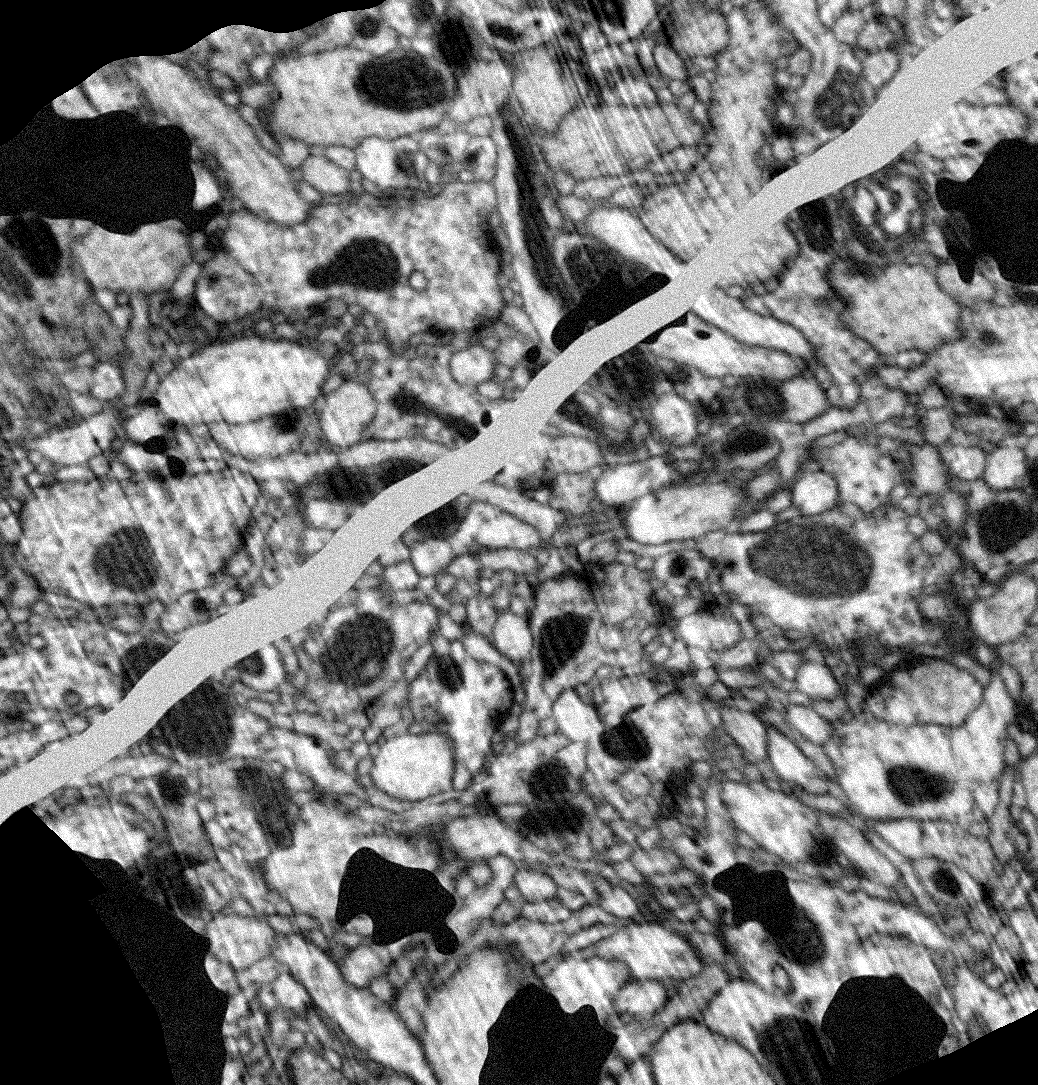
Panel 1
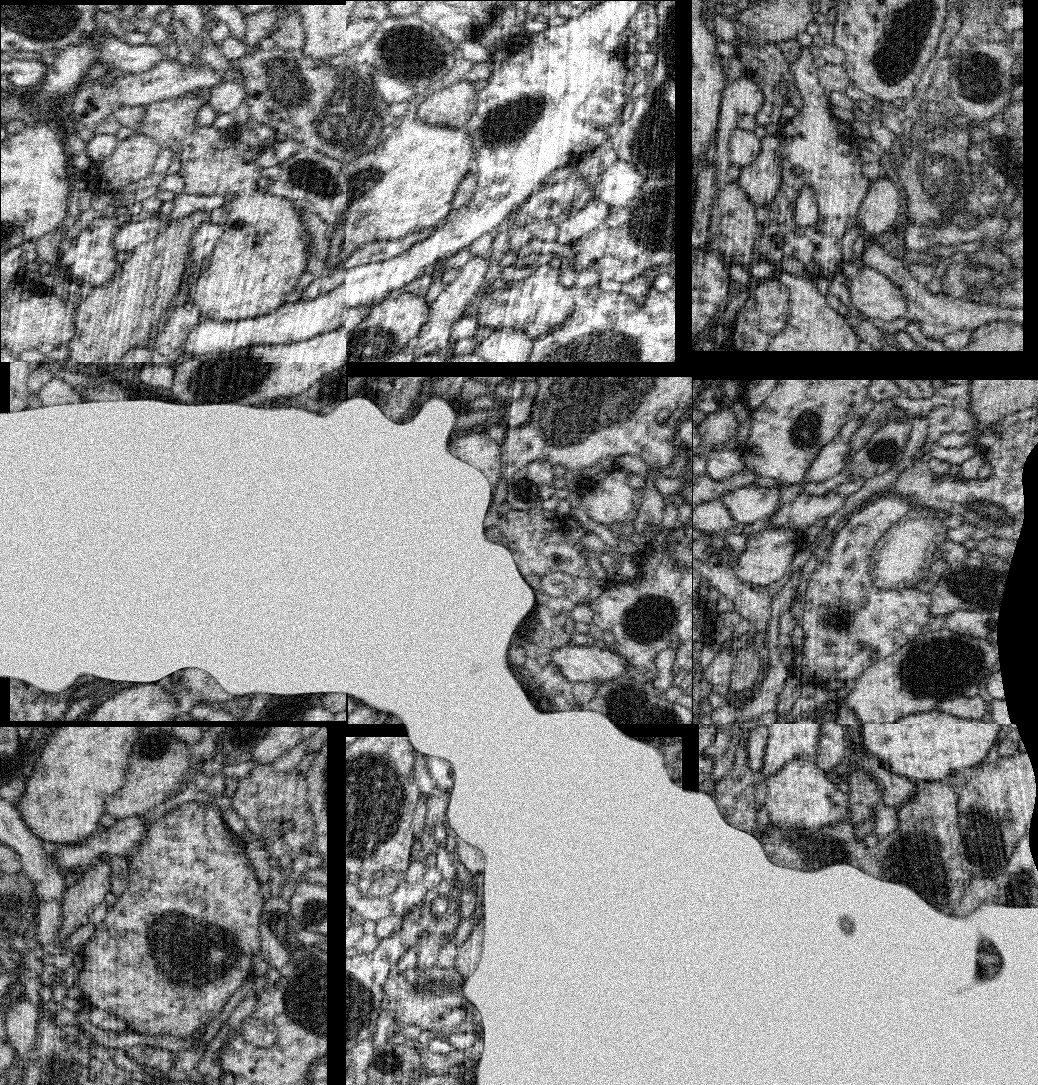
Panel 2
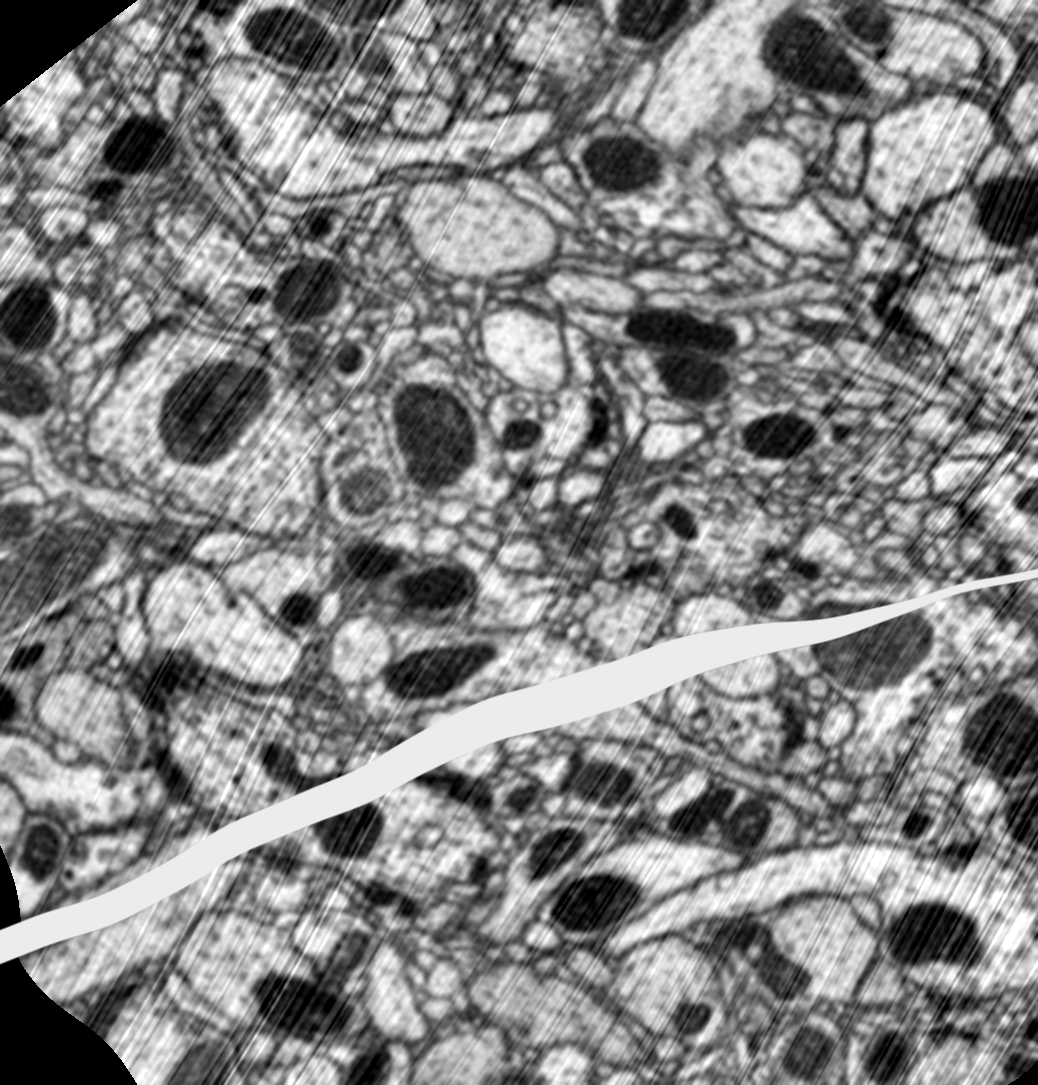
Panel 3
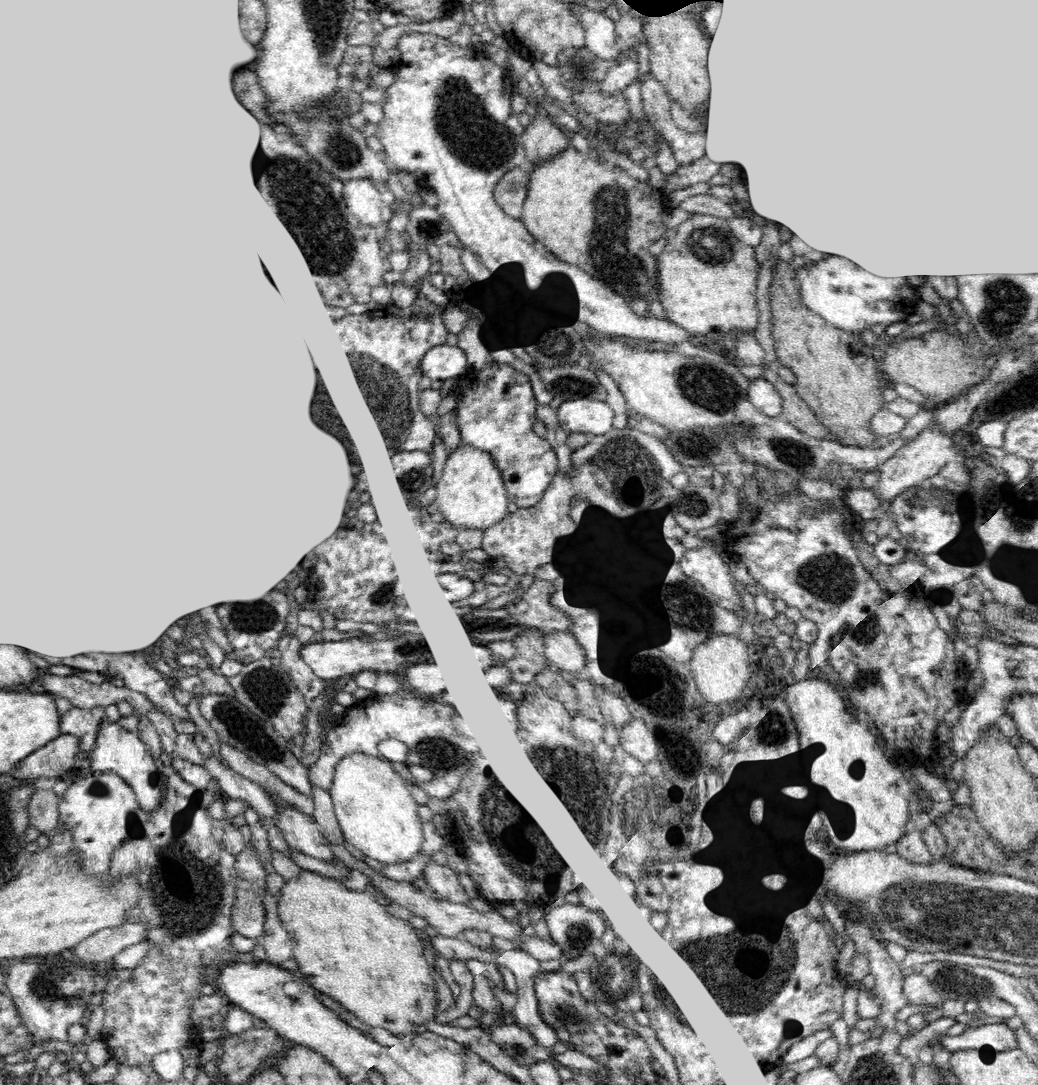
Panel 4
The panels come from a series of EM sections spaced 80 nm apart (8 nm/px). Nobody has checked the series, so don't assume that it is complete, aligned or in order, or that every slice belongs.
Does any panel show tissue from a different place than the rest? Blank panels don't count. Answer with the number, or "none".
none

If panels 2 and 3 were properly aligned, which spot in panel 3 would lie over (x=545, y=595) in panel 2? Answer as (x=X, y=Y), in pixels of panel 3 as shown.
(x=694, y=503)

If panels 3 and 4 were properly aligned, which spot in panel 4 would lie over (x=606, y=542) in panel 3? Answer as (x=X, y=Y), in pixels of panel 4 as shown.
(x=481, y=602)

